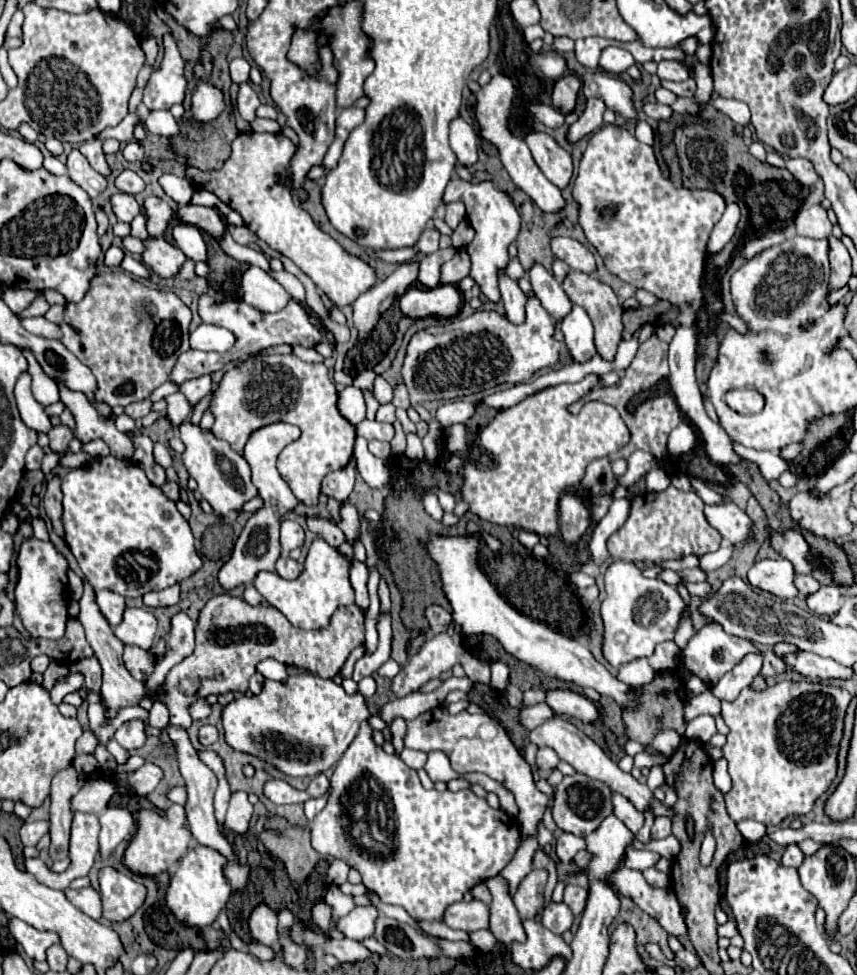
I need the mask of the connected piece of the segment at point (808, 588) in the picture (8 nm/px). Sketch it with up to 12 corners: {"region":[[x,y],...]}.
{"region":[[814,576],[794,578],[798,592],[806,600],[820,588]]}

